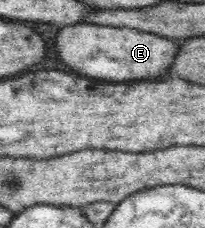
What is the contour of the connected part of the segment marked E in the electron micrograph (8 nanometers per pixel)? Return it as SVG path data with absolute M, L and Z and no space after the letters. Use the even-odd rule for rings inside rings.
M74 25L64 27L58 31L56 39L56 55L62 63L70 69L88 75L88 77L108 77L108 81L126 81L126 79L150 79L150 77L167 77L176 51L179 50L179 41L164 38L152 33L130 29L128 27L100 27L100 25ZM96 57L108 57L112 61L120 61L120 65L100 63Z

